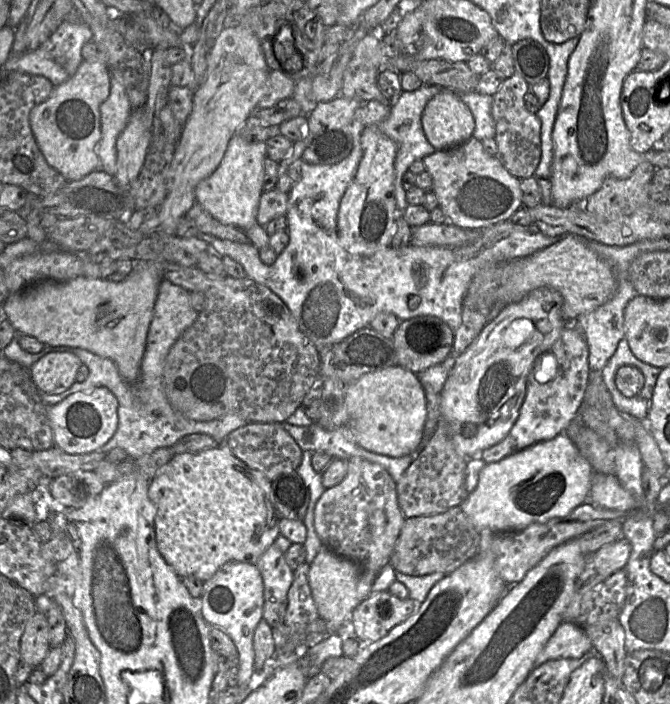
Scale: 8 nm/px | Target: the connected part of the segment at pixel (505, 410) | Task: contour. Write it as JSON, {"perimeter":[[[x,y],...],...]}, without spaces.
{"perimeter":[[[550,288],[532,291],[520,301],[504,307],[494,319],[488,321],[478,337],[455,359],[440,392],[440,412],[455,450],[462,457],[477,457],[509,433],[524,403],[527,378],[535,361],[541,354],[549,351],[563,329],[574,322],[562,318],[562,303],[562,296]]]}

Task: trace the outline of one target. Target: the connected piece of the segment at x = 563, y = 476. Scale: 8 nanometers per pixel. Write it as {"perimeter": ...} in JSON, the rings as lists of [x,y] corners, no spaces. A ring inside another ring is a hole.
{"perimeter":[[[562,432],[551,440],[535,443],[497,462],[486,463],[479,472],[476,488],[468,493],[460,507],[479,532],[484,529],[493,533],[520,530],[532,523],[545,523],[552,518],[566,516],[575,507],[585,503],[593,474],[590,462]]]}

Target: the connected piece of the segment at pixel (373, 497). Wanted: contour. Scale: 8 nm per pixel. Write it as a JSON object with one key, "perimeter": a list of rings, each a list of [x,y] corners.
{"perimeter":[[[360,457],[348,459],[347,466],[345,478],[326,489],[316,503],[314,528],[323,547],[377,576],[390,563],[405,520],[397,500],[396,482],[383,466]]]}

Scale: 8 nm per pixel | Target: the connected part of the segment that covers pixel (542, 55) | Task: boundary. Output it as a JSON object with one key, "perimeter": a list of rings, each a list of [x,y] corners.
{"perimeter":[[[522,39],[512,44],[515,74],[529,85],[547,76],[549,56],[545,48],[533,39]]]}

